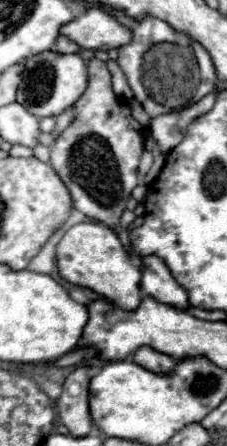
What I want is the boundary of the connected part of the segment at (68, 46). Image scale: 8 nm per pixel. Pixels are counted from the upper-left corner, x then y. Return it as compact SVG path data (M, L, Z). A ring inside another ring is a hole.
M61 36L61 38L57 40L57 44L55 44L55 50L57 50L57 52L63 52L63 54L73 54L73 52L79 52L81 46L75 44L73 40L69 40L67 36Z

